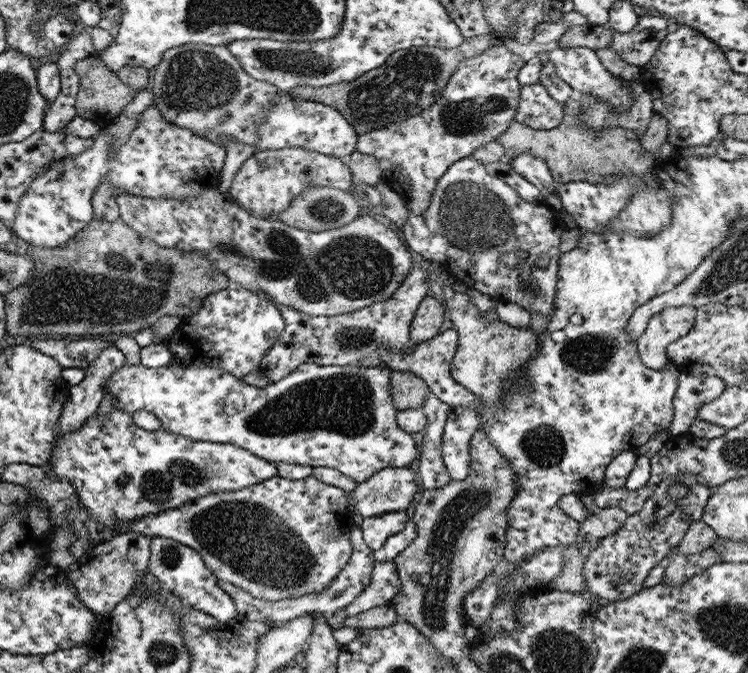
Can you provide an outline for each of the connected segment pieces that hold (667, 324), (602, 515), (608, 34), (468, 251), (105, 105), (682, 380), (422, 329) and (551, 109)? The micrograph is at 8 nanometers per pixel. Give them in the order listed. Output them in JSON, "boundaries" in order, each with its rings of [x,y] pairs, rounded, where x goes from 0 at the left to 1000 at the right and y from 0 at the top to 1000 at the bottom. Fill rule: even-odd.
{"boundaries":[[[[909,455],[909,458],[888,458],[870,470],[866,486],[852,507],[854,530],[872,551],[890,550],[896,538],[892,517],[904,505],[913,502],[928,487],[932,458]]],[[[826,753],[798,756],[782,774],[774,777],[774,793],[785,801],[797,804],[825,788],[836,777],[840,762]]],[[[762,37],[745,64],[750,71],[783,70],[789,74],[814,71],[820,61],[820,45],[809,37]]],[[[620,233],[603,244],[584,267],[566,319],[555,319],[547,312],[541,333],[537,348],[544,368],[549,374],[559,374],[566,383],[591,392],[607,416],[622,422],[626,429],[634,429],[667,449],[687,449],[707,464],[727,467],[733,474],[739,468],[747,383],[751,379],[746,364],[749,348],[757,340],[750,315],[729,302],[703,300],[680,273],[652,259],[644,239]],[[683,371],[705,374],[703,389],[695,392],[694,404],[668,392],[667,380]],[[711,419],[717,419],[717,432],[709,432],[706,426]]],[[[131,83],[102,97],[106,113],[103,171],[126,178],[130,172],[158,172],[184,135],[166,125],[156,108],[139,98]]],[[[909,556],[905,581],[902,582],[898,600],[901,606],[901,621],[897,630],[896,645],[913,648],[920,643],[924,630],[932,624],[933,609],[936,609],[944,597],[957,594],[957,591],[965,585],[968,572],[968,566],[959,559],[949,560],[945,556],[940,556],[939,559],[925,562],[921,556]]],[[[570,440],[549,475],[547,502],[553,511],[572,508],[595,489],[596,478],[591,447]]],[[[722,123],[698,128],[686,178],[714,193],[733,193],[753,177],[753,160]]]]}

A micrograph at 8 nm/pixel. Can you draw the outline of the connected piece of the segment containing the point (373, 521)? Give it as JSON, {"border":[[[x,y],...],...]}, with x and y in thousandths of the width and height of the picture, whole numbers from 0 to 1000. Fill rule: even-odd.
{"border":[[[540,758],[488,770],[481,782],[485,790],[485,802],[499,819],[508,823],[513,805],[521,796],[537,790],[544,774],[545,767]]]}

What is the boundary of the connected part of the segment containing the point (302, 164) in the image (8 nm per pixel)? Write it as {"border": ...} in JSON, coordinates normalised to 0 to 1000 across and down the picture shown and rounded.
{"border":[[[408,220],[356,221],[340,227],[324,242],[305,284],[329,314],[358,324],[368,315],[382,312],[404,284],[417,275],[467,284],[471,279],[469,262],[465,245],[457,242],[452,232],[439,232]]]}

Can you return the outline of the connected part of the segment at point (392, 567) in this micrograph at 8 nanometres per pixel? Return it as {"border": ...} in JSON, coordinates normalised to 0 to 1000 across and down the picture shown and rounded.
{"border":[[[505,826],[496,862],[488,871],[488,875],[463,900],[463,914],[469,918],[475,912],[481,912],[511,899],[521,900],[521,893],[529,884],[533,884],[535,878],[536,865],[528,831],[515,834]]]}

